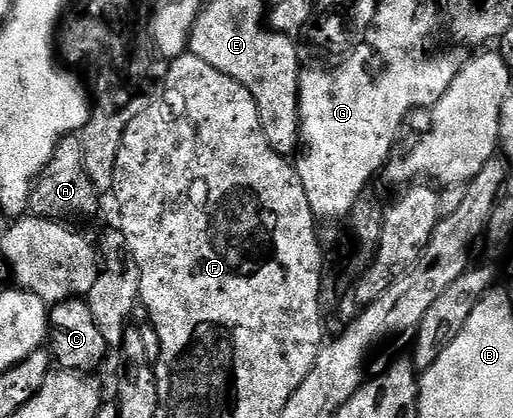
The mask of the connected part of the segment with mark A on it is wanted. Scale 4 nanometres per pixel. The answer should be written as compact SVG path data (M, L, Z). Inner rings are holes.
M77 134L67 135L59 141L48 165L34 181L30 190L31 216L55 221L71 221L82 219L85 215L94 215L98 211L100 192L92 185L92 177L88 177L88 169L84 169L84 149L82 140Z

